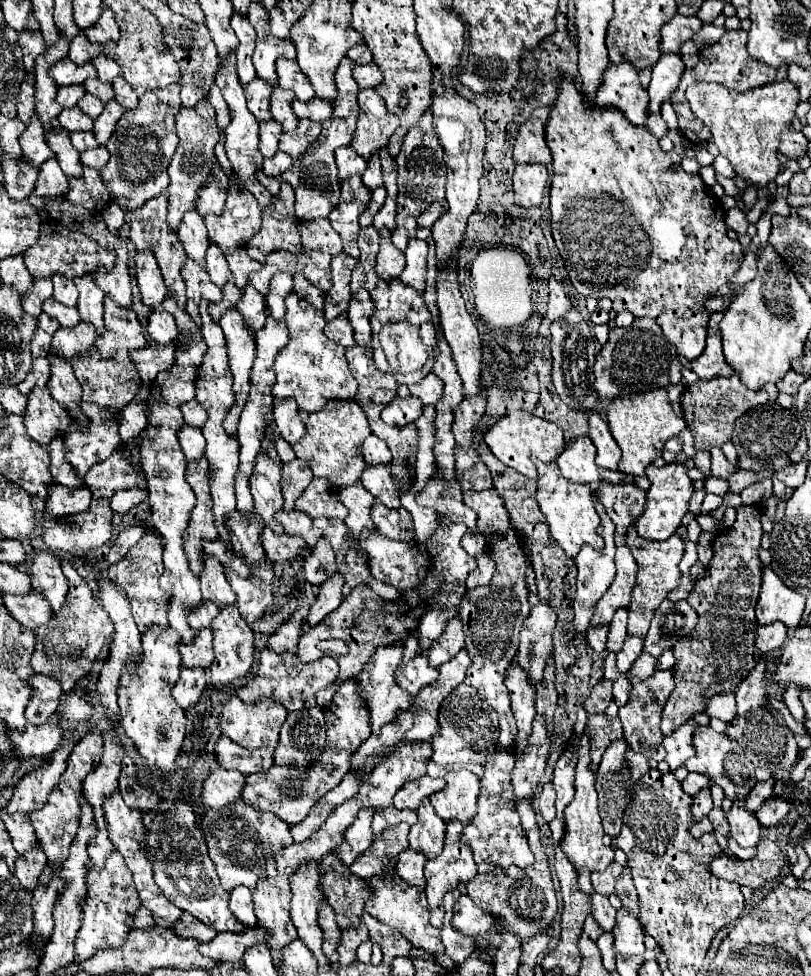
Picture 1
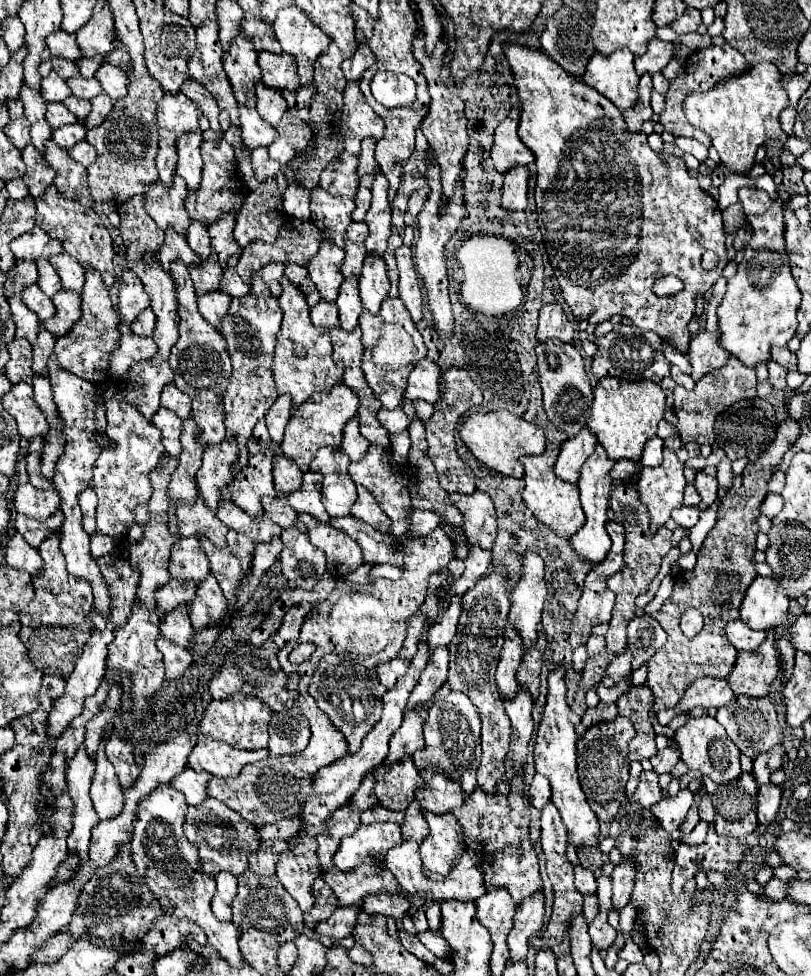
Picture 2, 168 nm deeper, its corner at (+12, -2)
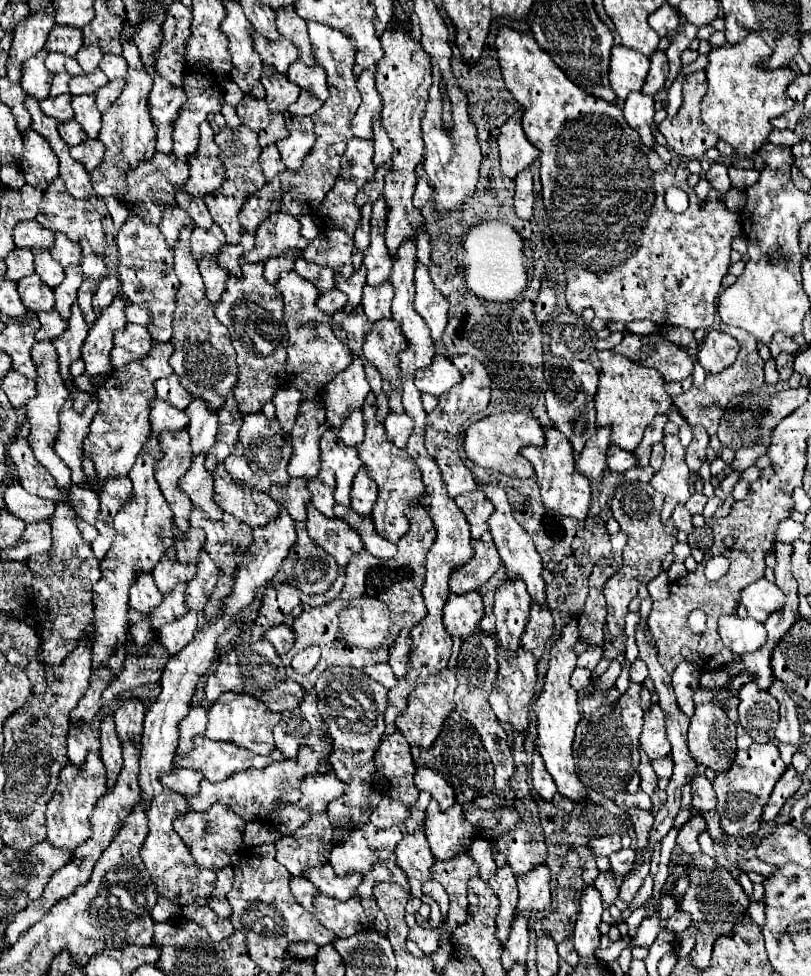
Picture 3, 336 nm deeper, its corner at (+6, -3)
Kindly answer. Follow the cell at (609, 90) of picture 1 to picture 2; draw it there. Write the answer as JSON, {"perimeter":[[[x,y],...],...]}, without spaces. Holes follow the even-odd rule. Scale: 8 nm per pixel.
{"perimeter":[[[624,47],[610,55],[594,55],[582,77],[592,89],[610,99],[620,111],[634,105],[638,97],[638,73],[634,71],[634,55]]]}

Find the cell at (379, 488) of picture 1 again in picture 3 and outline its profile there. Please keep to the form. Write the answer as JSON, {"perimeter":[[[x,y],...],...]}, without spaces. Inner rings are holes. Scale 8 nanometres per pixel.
{"perimeter":[[[372,392],[368,394],[368,400],[364,400],[364,422],[366,422],[366,438],[364,444],[360,444],[358,456],[366,468],[366,474],[378,484],[378,500],[372,512],[372,520],[376,530],[380,532],[380,536],[384,536],[386,540],[398,542],[408,530],[410,530],[410,522],[404,516],[406,508],[414,506],[420,496],[424,494],[424,484],[422,484],[422,476],[420,476],[420,468],[416,468],[416,462],[400,448],[396,448],[386,432],[384,426],[380,424],[380,420],[376,420],[376,398],[372,396]]]}

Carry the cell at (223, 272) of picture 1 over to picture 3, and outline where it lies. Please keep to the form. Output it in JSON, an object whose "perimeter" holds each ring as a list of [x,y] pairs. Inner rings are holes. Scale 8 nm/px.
{"perimeter":[[[180,192],[180,196],[176,198],[176,202],[180,204],[180,208],[184,212],[190,214],[190,218],[194,220],[196,226],[204,228],[204,230],[210,230],[210,226],[214,224],[212,218],[208,216],[208,210],[206,210],[206,204],[204,200],[188,200],[188,194],[186,192]]]}

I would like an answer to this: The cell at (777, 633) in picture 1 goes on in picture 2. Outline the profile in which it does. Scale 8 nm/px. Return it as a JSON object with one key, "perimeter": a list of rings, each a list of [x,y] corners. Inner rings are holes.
{"perimeter":[[[730,621],[726,625],[726,637],[738,651],[754,651],[766,639],[766,631],[754,631],[744,621]]]}

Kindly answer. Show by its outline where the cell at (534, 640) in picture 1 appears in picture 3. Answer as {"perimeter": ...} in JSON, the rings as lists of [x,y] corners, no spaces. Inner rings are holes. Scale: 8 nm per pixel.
{"perimeter":[[[482,486],[482,492],[488,496],[488,500],[494,504],[496,512],[492,514],[492,518],[488,520],[490,524],[490,534],[494,538],[494,544],[498,548],[498,554],[504,562],[504,568],[506,568],[506,576],[510,580],[514,578],[522,578],[528,586],[528,594],[532,596],[532,600],[538,604],[538,606],[546,606],[546,582],[542,578],[542,556],[538,554],[538,550],[534,548],[532,544],[532,538],[524,532],[524,528],[514,520],[512,516],[512,510],[510,510],[510,502],[508,502],[508,496],[502,488],[498,486]]]}

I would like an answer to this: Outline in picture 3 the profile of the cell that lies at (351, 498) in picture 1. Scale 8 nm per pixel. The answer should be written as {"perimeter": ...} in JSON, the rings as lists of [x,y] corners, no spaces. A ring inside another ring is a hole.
{"perimeter":[[[324,432],[324,436],[320,438],[320,464],[322,468],[328,468],[336,474],[336,490],[334,490],[334,500],[336,504],[342,506],[350,506],[350,488],[352,488],[352,480],[356,476],[356,472],[360,470],[360,458],[356,448],[348,448],[340,438],[338,432]]]}

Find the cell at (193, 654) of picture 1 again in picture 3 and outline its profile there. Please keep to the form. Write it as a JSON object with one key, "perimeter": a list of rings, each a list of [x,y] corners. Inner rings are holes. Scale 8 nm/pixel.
{"perimeter":[[[178,584],[170,596],[164,596],[160,608],[156,608],[156,612],[152,612],[152,628],[158,630],[166,622],[174,622],[180,616],[184,616],[186,612],[188,612],[188,608],[186,608],[184,584]]]}

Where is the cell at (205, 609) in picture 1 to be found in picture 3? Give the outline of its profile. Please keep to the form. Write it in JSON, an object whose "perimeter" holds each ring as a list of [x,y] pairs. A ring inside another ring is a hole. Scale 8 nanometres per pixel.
{"perimeter":[[[164,558],[152,570],[154,582],[162,596],[168,596],[176,588],[176,584],[192,580],[194,574],[196,574],[196,564],[180,564],[180,562],[168,564],[168,560],[164,560]]]}

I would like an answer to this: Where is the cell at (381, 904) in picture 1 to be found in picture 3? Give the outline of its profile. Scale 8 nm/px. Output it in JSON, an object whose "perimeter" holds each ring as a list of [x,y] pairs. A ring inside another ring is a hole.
{"perimeter":[[[324,864],[324,868],[312,868],[312,872],[308,872],[308,880],[326,896],[334,898],[334,900],[350,900],[356,894],[356,888],[360,884],[360,880],[364,878],[364,874],[360,872],[350,872],[346,876],[336,876],[334,868],[330,864]]]}

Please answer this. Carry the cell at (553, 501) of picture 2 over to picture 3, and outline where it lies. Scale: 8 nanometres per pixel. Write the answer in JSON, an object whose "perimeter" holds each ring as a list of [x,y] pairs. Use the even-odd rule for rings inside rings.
{"perimeter":[[[546,430],[546,446],[544,448],[524,448],[522,456],[534,466],[536,470],[536,482],[540,486],[542,504],[548,510],[560,512],[562,516],[586,520],[588,506],[590,506],[590,482],[588,478],[580,476],[572,464],[574,464],[574,450],[572,444],[564,434],[558,430]]]}

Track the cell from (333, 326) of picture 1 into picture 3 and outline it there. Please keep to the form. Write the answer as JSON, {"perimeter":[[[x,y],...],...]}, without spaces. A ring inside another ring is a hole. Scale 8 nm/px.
{"perimeter":[[[334,288],[332,292],[320,294],[320,298],[318,298],[318,302],[316,302],[316,306],[318,306],[324,314],[328,314],[328,316],[344,310],[344,304],[346,304],[346,296],[344,296],[340,290],[336,290],[336,288]]]}

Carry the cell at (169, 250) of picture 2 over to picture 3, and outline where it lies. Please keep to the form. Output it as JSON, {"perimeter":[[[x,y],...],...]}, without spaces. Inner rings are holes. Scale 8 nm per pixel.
{"perimeter":[[[168,208],[168,212],[164,212],[164,220],[160,224],[160,230],[166,238],[166,244],[174,250],[180,238],[180,232],[184,226],[190,226],[192,222],[188,220],[188,214],[182,208]]]}

